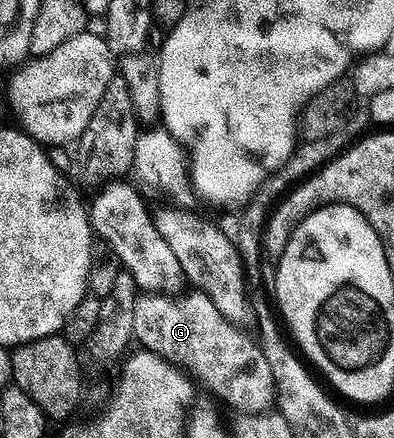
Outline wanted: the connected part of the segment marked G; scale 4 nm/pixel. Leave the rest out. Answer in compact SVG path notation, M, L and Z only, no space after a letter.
M194 292L195 295L189 295L186 299L177 299L181 297L174 297L169 293L141 293L138 294L137 304L135 305L135 321L133 322L133 339L136 340L144 350L153 351L159 357L163 357L168 363L173 364L175 367L181 368L186 375L189 376L190 380L202 383L211 394L217 399L222 399L229 407L234 407L232 410L237 413L244 413L247 415L259 415L268 412L270 408L274 406L277 398L277 383L273 380L273 374L271 373L271 365L267 365L267 357L265 356L264 350L260 346L257 347L244 335L242 328L238 324L233 323L223 313L219 313L219 309L209 300L208 296L201 292Z

